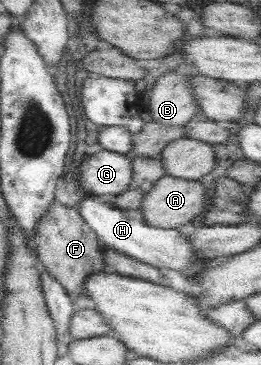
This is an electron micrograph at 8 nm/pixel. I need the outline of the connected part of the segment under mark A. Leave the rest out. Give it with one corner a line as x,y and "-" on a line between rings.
164,175
157,179
146,193
129,187
119,193
111,205
120,210
140,209
142,220
148,227
175,229
188,224
196,215
201,213
204,209
204,194
204,188
198,180
186,180

